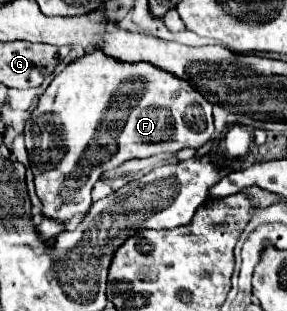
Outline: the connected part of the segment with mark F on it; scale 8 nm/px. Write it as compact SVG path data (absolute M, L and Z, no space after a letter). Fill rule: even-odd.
M99 49L85 53L51 81L25 125L25 145L31 161L31 171L35 175L36 194L43 205L43 217L61 223L69 223L73 217L85 215L89 211L91 189L103 171L119 167L129 159L141 159L155 153L175 153L185 147L199 149L211 137L211 103L187 81L159 71L149 63L123 63L111 59ZM187 107L191 107L191 127L187 127Z

